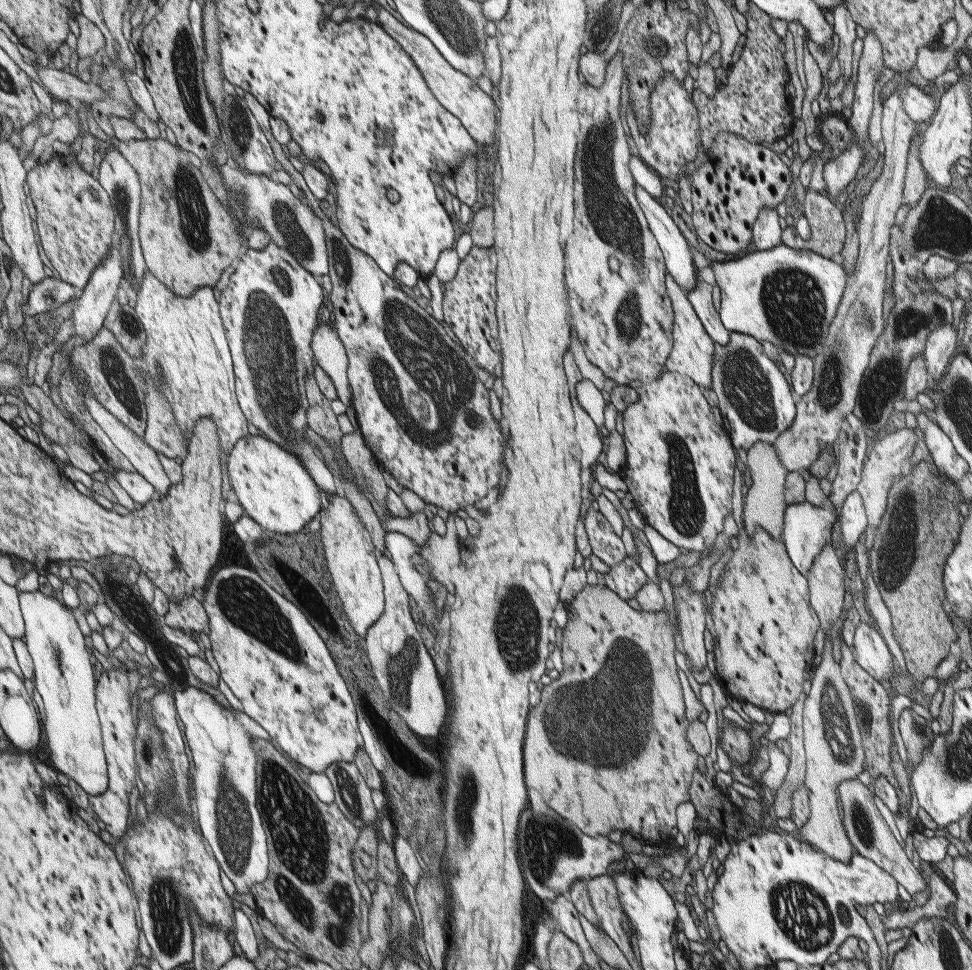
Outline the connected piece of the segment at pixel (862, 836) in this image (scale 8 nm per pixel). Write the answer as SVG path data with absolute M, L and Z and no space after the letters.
M858 779L844 780L838 784L838 798L841 802L843 812L842 825L851 843L852 850L871 859L881 870L890 874L909 894L916 892L927 892L928 884L926 879L911 865L905 852L895 840L885 820L879 815L877 807L873 803L873 793L869 786L863 785Z

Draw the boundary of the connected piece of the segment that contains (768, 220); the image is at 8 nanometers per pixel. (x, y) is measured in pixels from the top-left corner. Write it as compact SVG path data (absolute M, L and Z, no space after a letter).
M762 208L753 223L750 242L754 244L757 251L769 250L781 244L781 231L775 209Z

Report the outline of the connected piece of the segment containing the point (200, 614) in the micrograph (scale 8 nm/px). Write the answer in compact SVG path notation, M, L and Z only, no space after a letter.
M187 595L178 606L171 605L167 618L169 623L197 633L204 632L209 635L211 630L210 618L204 603L192 595Z

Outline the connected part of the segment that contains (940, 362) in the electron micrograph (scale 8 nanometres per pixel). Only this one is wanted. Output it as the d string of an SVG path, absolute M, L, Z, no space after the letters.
M955 322L935 327L927 336L921 355L931 381L938 380L945 372L953 352L955 352L956 340Z

